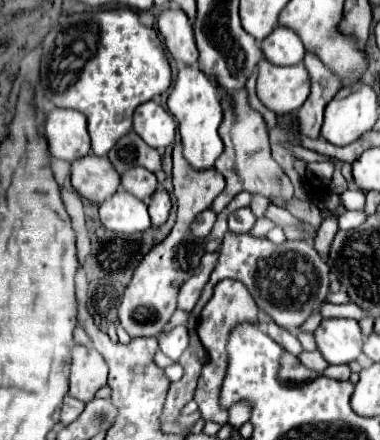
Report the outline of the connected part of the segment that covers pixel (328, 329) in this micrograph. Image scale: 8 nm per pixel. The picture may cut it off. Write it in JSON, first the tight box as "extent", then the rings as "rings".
{"extent":[314,319,362,365],"rings":[[[324,319],[314,331],[318,351],[330,365],[346,365],[362,353],[362,333],[354,319]]]}

